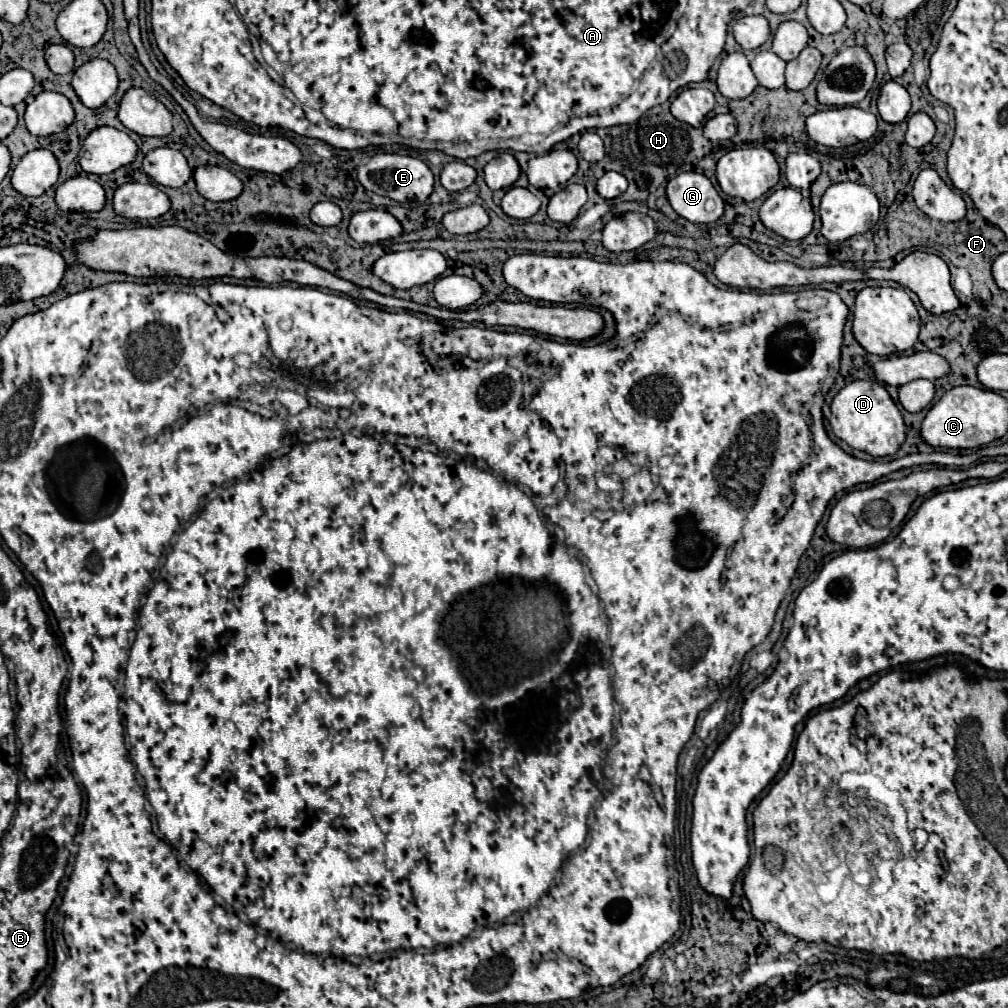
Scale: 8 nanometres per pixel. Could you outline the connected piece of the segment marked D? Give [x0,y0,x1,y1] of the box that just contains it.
[830,381,906,457]

